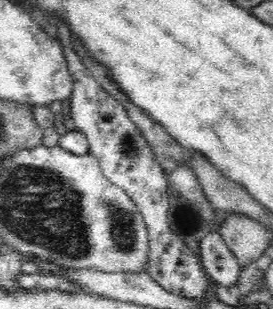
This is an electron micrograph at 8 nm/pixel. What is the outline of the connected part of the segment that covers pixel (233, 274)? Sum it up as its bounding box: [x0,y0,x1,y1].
[199,231,241,288]

